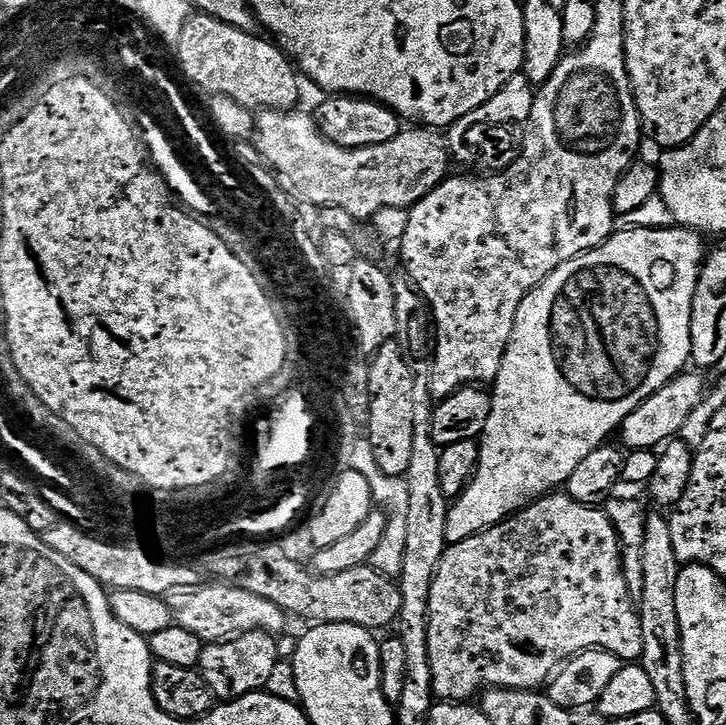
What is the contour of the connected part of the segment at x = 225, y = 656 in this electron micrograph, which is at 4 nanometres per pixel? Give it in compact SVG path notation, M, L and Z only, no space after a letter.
M256 628L252 632L242 632L226 640L205 643L198 671L206 686L210 686L213 697L217 701L227 702L261 691L267 685L264 683L275 674L276 663L280 660L276 640L273 633Z

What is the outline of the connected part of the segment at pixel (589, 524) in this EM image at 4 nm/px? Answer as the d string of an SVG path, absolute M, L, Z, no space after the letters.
M567 494L539 497L531 501L527 508L520 509L515 516L503 520L501 524L487 528L484 532L474 534L457 544L448 544L438 562L428 598L426 642L429 650L433 697L440 702L468 702L473 699L472 695L475 697L490 688L536 690L541 687L540 683L543 685L557 671L561 662L569 659L570 654L589 650L612 652L621 662L639 661L644 654L640 613L634 607L633 601L632 604L628 601L630 599L628 579L623 566L622 568L620 566L620 556L616 550L618 551L618 540L607 515L599 507L571 500Z

